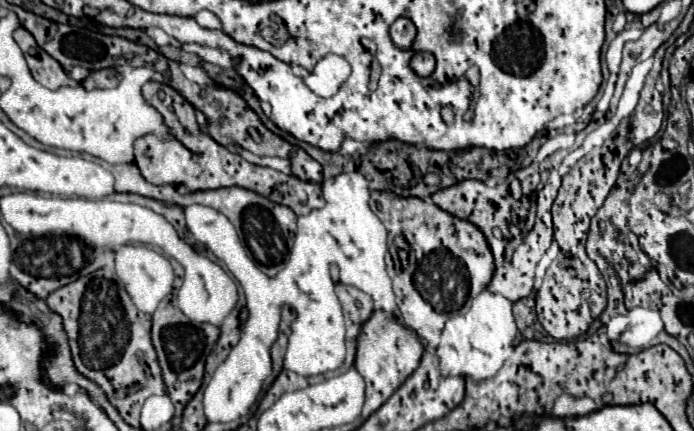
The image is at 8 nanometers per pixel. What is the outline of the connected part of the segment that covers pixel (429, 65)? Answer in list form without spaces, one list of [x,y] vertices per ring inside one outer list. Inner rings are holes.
[[[416,52],[412,58],[410,58],[410,68],[414,70],[416,76],[422,76],[422,78],[428,78],[432,76],[434,68],[436,68],[436,60],[432,54],[428,52]]]

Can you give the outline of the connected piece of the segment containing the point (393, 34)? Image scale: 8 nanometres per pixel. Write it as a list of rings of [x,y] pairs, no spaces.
[[[400,17],[391,25],[390,37],[396,48],[400,48],[400,50],[410,50],[412,42],[414,42],[414,38],[416,38],[416,27],[410,19]]]

